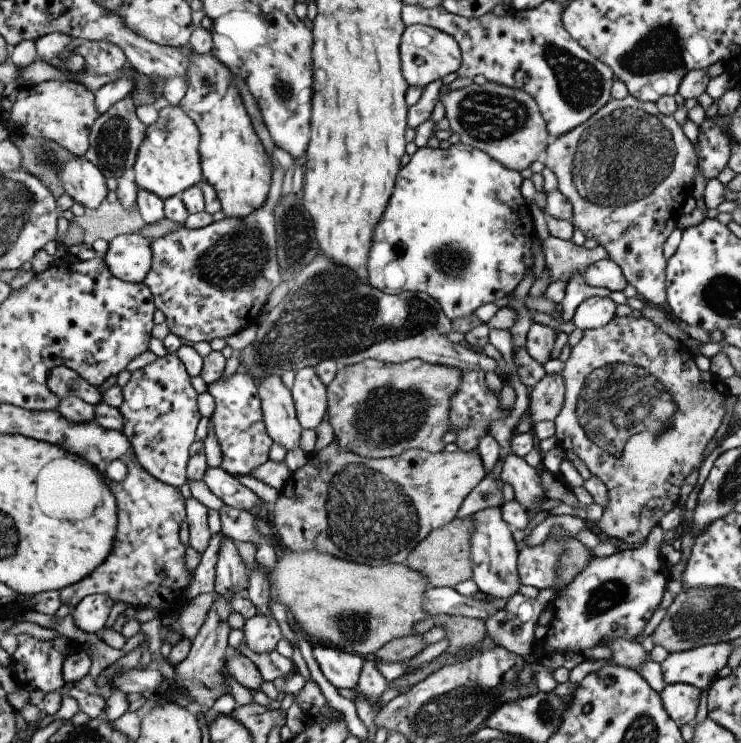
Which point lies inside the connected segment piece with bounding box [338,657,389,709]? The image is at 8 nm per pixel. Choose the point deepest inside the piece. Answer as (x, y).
(371, 684)

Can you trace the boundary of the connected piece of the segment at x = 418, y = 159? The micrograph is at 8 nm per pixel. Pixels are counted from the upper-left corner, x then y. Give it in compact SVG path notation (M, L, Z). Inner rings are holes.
M457 143L447 148L423 147L416 150L411 156L410 162L398 172L392 196L388 201L388 208L384 210L380 222L374 228L372 248L370 248L370 256L368 256L368 283L390 295L400 294L402 291L412 291L431 296L437 300L444 314L451 321L456 318L466 318L466 316L474 314L480 306L510 295L516 286L524 280L524 276L533 270L534 266L531 247L534 236L537 234L529 204L526 203L520 192L523 179L521 172L502 166L498 160L494 160L486 152L468 146L468 144Z

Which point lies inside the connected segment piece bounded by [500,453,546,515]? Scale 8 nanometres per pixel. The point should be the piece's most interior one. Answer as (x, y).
(526, 482)

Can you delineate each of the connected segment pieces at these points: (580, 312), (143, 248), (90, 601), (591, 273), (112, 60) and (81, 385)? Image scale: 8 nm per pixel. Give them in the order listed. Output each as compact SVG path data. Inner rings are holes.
M590 297L580 303L571 321L583 331L606 326L616 317L616 305L611 297Z
M142 234L118 235L109 242L104 264L114 278L129 283L142 283L152 266L151 240Z
M105 594L86 596L71 609L74 624L83 632L94 632L99 635L105 628L104 624L113 605L112 598Z
M608 259L598 260L592 266L588 266L584 270L584 280L590 286L608 288L611 292L622 292L628 284L622 269Z
M86 40L73 52L84 58L84 71L90 74L115 74L127 66L124 50L110 42Z
M56 366L52 368L48 376L46 376L46 387L52 394L55 394L56 400L64 400L64 398L79 398L88 404L97 405L101 402L101 394L95 386L90 382L86 382L78 372L74 372L72 368L67 366Z

